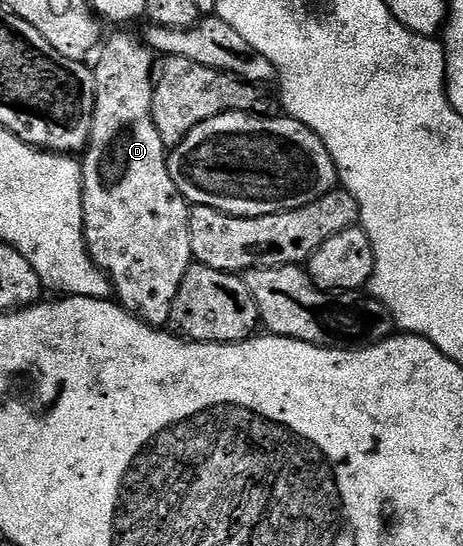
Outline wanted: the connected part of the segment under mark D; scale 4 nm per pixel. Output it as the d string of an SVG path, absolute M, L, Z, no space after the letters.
M117 33L114 37L106 36L96 50L97 65L92 66L93 78L97 84L97 102L91 123L89 144L81 161L81 198L83 199L83 223L85 224L85 246L89 249L91 259L109 277L113 285L116 300L133 316L154 327L165 327L170 324L173 315L175 295L179 291L179 283L183 283L183 275L187 275L190 265L194 264L191 251L191 227L189 226L189 210L191 208L185 196L179 191L175 179L171 179L169 170L169 153L167 146L159 135L159 127L155 127L153 118L153 67L155 54L140 36L132 37L129 33Z

